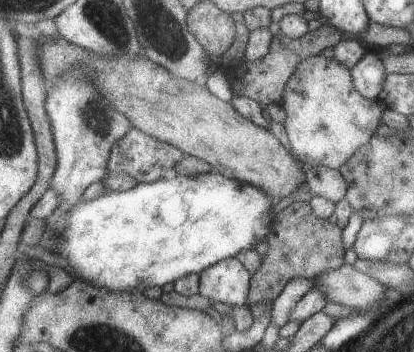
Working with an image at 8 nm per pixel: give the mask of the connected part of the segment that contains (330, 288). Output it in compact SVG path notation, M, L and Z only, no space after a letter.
M343 264L338 269L324 271L311 281L313 287L324 295L327 303L337 303L352 309L376 311L376 305L384 301L385 287L378 281Z

